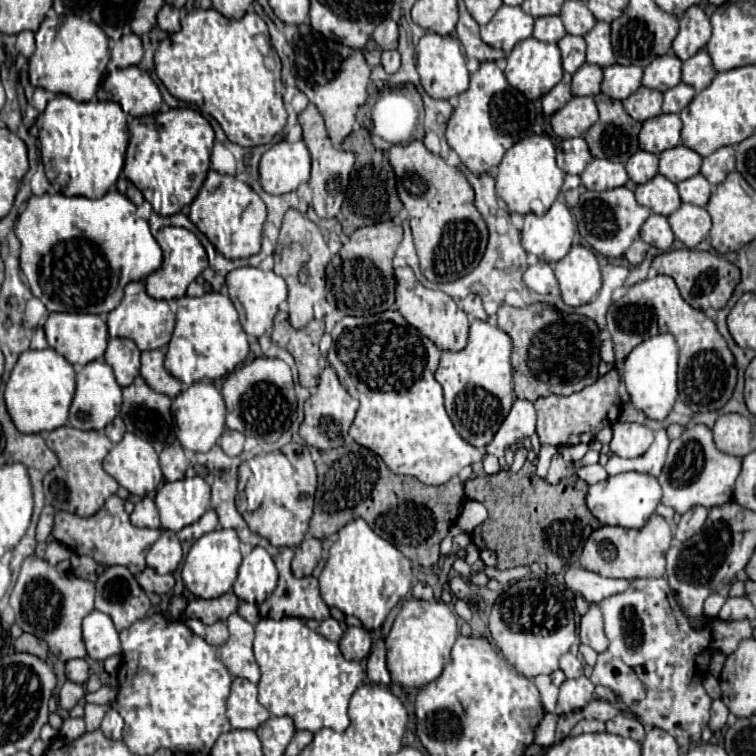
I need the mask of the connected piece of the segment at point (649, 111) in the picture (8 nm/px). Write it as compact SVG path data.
M641 86L627 100L623 100L623 106L631 118L635 118L637 122L645 122L647 118L661 114L661 102L663 102L663 94L659 90Z

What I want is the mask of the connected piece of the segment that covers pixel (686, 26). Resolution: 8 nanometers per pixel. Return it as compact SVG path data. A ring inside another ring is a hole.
M691 6L681 16L681 30L673 40L673 52L679 60L687 60L705 48L711 36L711 22L699 6Z

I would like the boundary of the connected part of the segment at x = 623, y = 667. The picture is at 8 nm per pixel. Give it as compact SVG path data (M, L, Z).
M637 578L629 584L629 590L609 596L599 602L605 620L605 636L609 640L609 648L597 656L595 672L591 674L593 684L601 684L611 688L619 700L635 712L639 722L647 728L661 728L667 730L681 748L695 744L701 740L701 732L709 722L711 698L703 688L703 678L709 672L709 658L721 650L721 654L729 656L741 640L753 636L753 624L749 620L719 620L719 618L705 618L701 628L693 628L687 616L675 600L671 586L665 578Z

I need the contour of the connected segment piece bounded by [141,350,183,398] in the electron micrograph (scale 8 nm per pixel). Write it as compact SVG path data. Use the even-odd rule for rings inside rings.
M163 350L141 352L141 378L145 378L145 382L149 382L149 386L153 386L153 390L175 398L183 390L183 382L173 378L165 370L163 360L165 360Z

